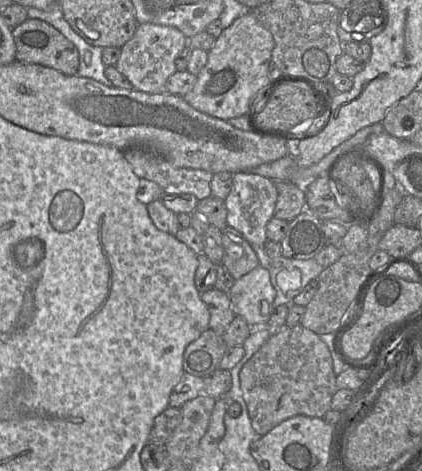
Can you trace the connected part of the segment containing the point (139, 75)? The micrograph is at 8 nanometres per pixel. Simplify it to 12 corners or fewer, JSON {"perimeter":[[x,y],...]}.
{"perimeter":[[139,24],[116,69],[135,90],[166,92],[189,38]]}

